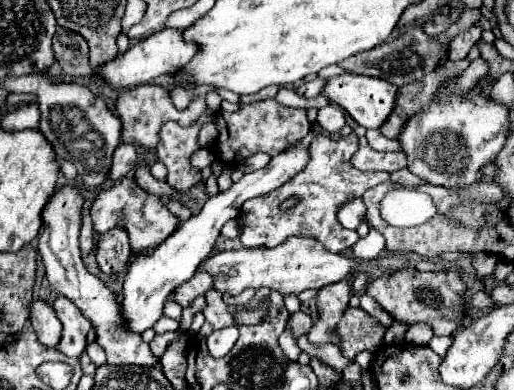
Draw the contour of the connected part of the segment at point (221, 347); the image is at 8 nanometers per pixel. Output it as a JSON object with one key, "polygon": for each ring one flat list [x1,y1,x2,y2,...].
{"polygon":[[236,326,214,330,208,336,208,350,210,350,210,354,214,358,222,358,222,356,226,356,232,350,236,340,238,340,238,328]]}

